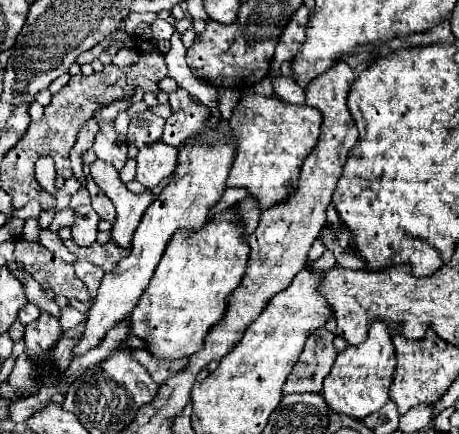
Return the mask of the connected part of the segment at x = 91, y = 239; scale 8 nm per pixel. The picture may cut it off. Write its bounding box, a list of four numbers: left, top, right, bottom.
[72,206,98,246]

